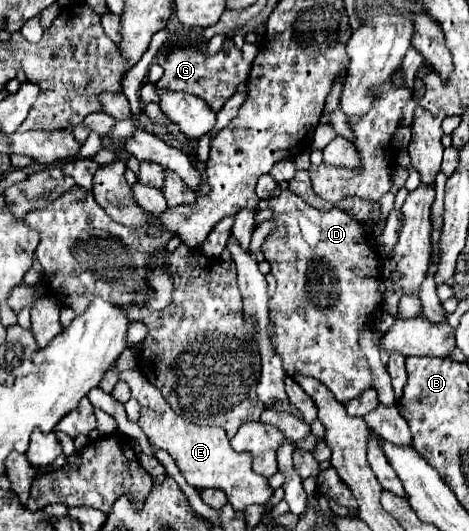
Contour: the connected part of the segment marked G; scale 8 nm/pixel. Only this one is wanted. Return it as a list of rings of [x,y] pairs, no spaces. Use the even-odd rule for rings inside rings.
[[[226,39],[216,55],[206,55],[202,49],[196,47],[172,47],[172,49],[168,47],[168,49],[160,49],[156,61],[164,69],[164,75],[156,83],[158,89],[192,93],[204,99],[214,113],[218,113],[222,105],[236,93],[238,83],[246,83],[250,73],[250,63],[242,59],[242,51],[234,47],[232,39]]]

